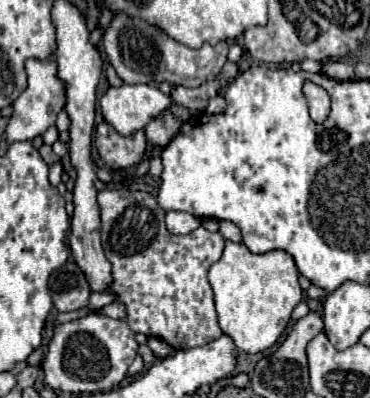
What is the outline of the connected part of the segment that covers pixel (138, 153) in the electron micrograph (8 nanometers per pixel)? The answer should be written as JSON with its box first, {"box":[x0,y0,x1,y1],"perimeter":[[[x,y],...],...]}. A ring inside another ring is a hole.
{"box":[94,122,148,168],"perimeter":[[[108,122],[98,124],[94,146],[110,168],[130,168],[138,164],[148,148],[144,130],[138,130],[132,136],[120,136]]]}

